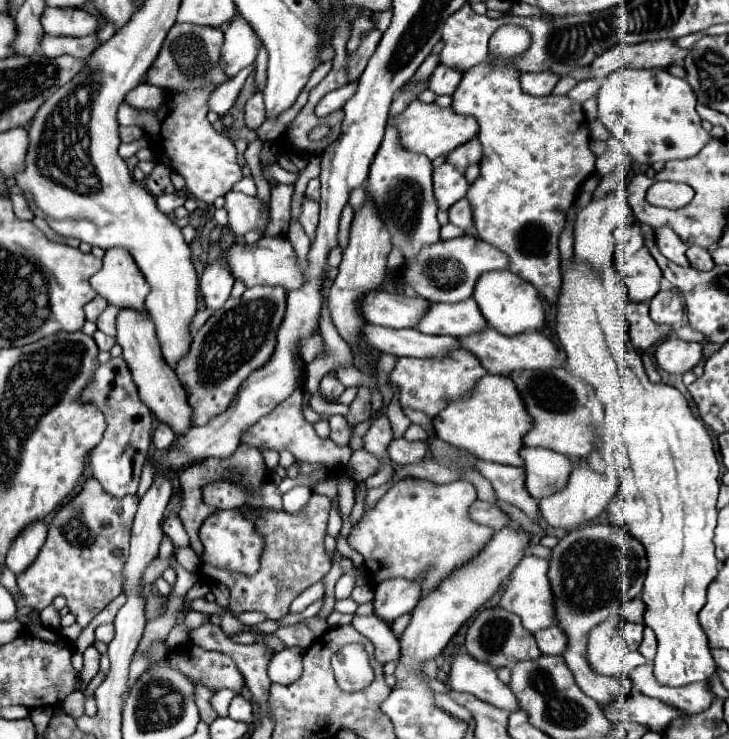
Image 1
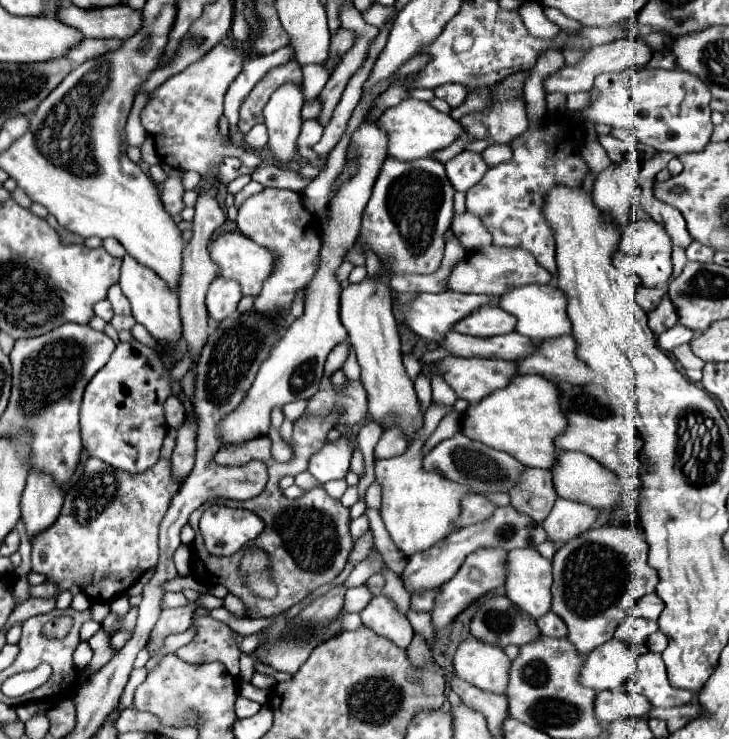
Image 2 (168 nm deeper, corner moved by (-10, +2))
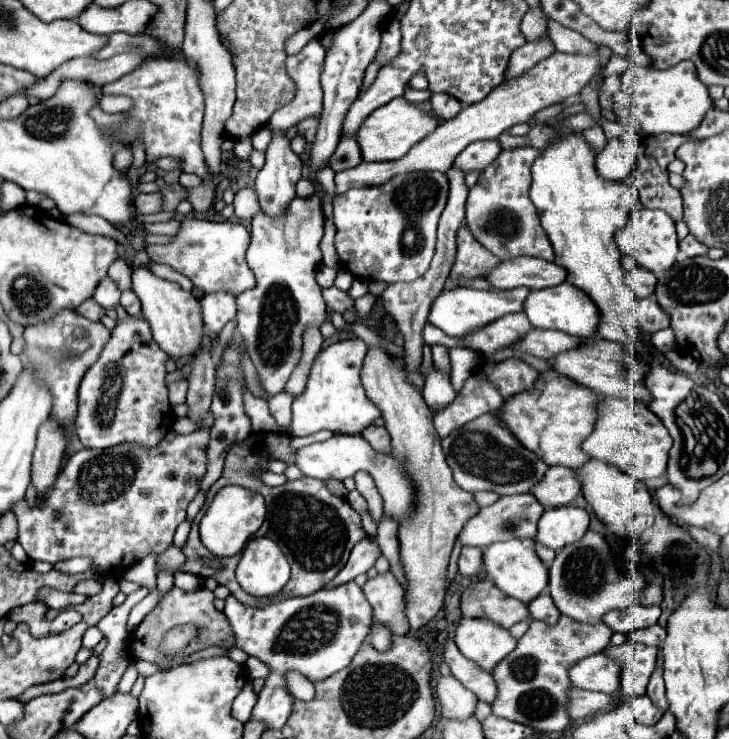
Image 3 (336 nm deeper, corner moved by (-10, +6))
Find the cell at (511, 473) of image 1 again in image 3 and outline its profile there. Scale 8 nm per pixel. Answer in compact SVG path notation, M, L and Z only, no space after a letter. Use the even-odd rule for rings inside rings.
M549 466L543 480L535 484L529 494L533 494L545 508L555 508L569 504L575 496L581 494L581 488L575 478L575 470L565 466Z

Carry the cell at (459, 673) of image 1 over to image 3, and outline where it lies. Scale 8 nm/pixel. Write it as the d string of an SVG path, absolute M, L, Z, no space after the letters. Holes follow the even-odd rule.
M461 618L455 632L455 644L465 658L491 674L493 668L515 648L517 640L509 630L503 630L493 622Z

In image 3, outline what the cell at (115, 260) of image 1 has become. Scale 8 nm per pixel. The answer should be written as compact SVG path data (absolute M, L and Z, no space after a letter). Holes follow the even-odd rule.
M133 268L133 292L141 300L141 316L149 322L155 342L171 358L191 356L203 338L203 320L199 312L199 302L191 292L183 290L179 284L157 278L149 268Z

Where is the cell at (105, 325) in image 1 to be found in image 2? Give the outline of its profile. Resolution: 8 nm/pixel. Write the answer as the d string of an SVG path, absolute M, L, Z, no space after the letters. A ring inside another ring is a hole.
M113 284L113 286L109 288L107 300L113 304L113 310L115 310L115 314L131 314L131 308L129 308L127 296L121 292L119 284Z

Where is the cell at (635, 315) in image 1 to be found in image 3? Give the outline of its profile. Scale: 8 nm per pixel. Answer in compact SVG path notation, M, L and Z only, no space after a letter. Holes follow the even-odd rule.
M635 266L631 272L625 274L625 284L637 294L639 300L653 296L657 278L649 270L641 270L641 266Z

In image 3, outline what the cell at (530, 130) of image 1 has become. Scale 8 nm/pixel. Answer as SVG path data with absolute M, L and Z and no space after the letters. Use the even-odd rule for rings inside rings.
M529 146L517 150L501 152L487 170L479 176L477 184L469 190L465 206L465 224L473 236L487 246L499 260L509 260L515 256L535 256L543 260L553 260L553 246L541 228L537 210L529 198L531 186L531 166L541 150L531 150Z

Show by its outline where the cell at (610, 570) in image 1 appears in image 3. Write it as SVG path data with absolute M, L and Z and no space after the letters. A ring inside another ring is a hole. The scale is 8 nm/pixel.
M587 530L581 540L559 550L553 566L549 568L549 592L555 606L561 614L581 624L597 624L607 612L629 608L637 602L641 590L651 584L651 580L643 574L627 576L625 572L619 572L619 562L607 540L599 532L591 532L593 530Z

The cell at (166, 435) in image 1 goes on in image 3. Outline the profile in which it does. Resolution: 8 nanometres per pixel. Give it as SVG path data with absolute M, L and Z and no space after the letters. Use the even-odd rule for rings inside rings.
M185 380L169 384L169 402L171 402L171 406L183 404L185 402L185 394L187 394L187 382Z

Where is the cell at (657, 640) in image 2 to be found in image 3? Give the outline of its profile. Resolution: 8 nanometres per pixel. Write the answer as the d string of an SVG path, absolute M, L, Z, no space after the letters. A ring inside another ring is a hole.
M655 624L655 626L651 626L651 628L635 630L635 632L631 632L631 634L629 634L629 640L659 646L659 644L665 640L665 628L663 628L663 626L659 626L659 624Z

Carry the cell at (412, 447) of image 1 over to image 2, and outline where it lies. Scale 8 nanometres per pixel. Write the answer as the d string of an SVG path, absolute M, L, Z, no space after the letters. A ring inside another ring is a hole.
M389 428L383 432L381 440L375 446L375 458L393 458L401 456L407 450L407 440L405 434L399 428Z

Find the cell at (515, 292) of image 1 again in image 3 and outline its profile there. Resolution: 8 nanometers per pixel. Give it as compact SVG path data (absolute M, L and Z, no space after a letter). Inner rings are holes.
M563 282L555 288L543 288L543 290L531 290L523 310L527 312L527 318L531 322L533 328L539 330L559 330L577 338L593 338L597 332L597 324L599 324L599 314L597 314L597 306L591 302L591 298L577 290L573 284Z

